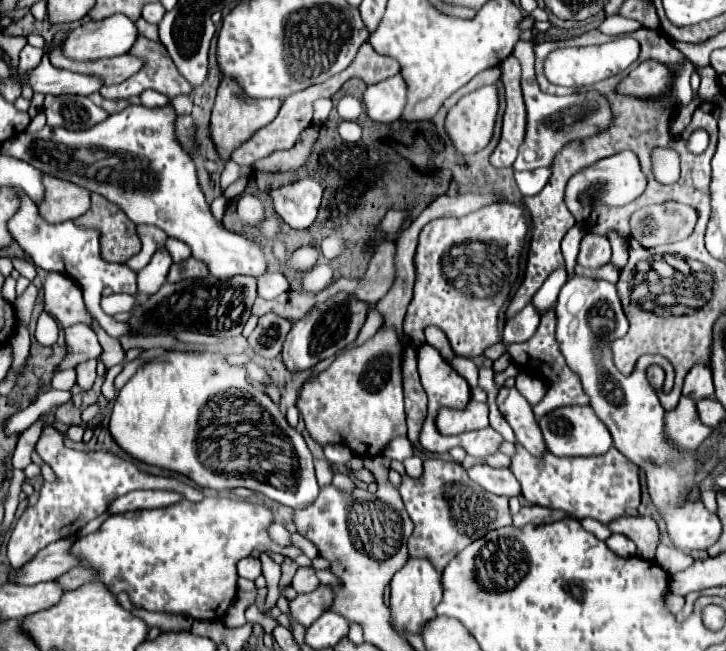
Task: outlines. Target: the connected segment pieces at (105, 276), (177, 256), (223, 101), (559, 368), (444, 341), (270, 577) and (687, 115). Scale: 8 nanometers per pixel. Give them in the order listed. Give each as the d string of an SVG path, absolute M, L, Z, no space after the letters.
M22 190L18 194L22 200L22 206L14 214L14 218L8 222L12 236L16 238L20 248L24 252L28 252L30 258L34 258L34 266L38 266L42 270L60 272L60 274L72 278L74 282L78 282L78 286L82 288L88 312L98 318L100 294L102 294L104 286L108 286L104 282L136 282L136 272L130 270L126 264L112 264L102 258L102 254L100 254L100 236L102 234L98 228L82 228L74 220L50 224L40 216L38 206Z
M169 237L166 241L165 248L171 255L174 263L182 262L182 260L190 258L190 248L188 248L188 244L184 244L184 242L176 240L176 238Z
M224 76L220 82L220 88L218 88L216 104L212 110L212 126L210 126L212 140L214 140L220 156L224 160L228 160L232 154L232 148L238 148L242 142L246 142L252 136L252 132L270 124L272 118L276 118L282 102L284 102L282 98L246 98L240 84L236 84L236 80Z
M552 306L550 310L546 310L542 314L542 324L538 326L538 332L534 334L532 340L524 342L524 344L508 344L508 354L512 356L512 360L528 374L532 376L540 376L542 380L546 380L550 386L548 386L548 392L546 396L542 398L542 402L538 402L534 406L534 416L536 418L542 418L544 414L556 410L556 408L562 408L562 406L570 406L570 404L588 404L588 398L584 394L584 388L580 384L580 378L568 368L562 352L560 352L560 346L556 344L556 308Z
M429 326L426 328L425 336L426 342L435 347L447 361L451 361L456 356L445 334L438 327Z
M260 554L260 562L262 562L262 574L268 582L268 598L266 598L266 610L264 614L268 614L270 606L276 602L280 590L278 590L278 580L280 580L280 564L276 564L268 554Z
M694 94L694 98L692 98L690 104L680 106L680 108L676 110L676 114L674 114L674 118L672 118L672 134L674 134L674 136L678 136L678 134L688 126L690 118L692 118L692 114L694 114L694 110L698 108L700 102L702 102L700 94Z

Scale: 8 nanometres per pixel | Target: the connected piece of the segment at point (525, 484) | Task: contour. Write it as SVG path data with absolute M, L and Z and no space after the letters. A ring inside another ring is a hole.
M516 442L510 470L522 486L522 496L530 504L562 510L568 518L584 520L590 516L602 524L610 524L624 516L628 508L637 509L641 503L639 468L614 446L610 452L590 458L558 458L550 452L544 452L544 456L538 458Z

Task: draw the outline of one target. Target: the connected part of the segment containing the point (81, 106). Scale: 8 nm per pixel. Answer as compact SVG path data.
M66 94L46 96L44 112L50 126L64 126L68 130L84 130L108 118L108 112L96 106L88 96Z

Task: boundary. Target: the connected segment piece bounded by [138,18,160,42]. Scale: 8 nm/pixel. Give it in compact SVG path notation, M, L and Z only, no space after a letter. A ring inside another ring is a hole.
M138 20L138 28L142 30L142 36L146 36L148 40L152 40L152 42L160 42L158 40L158 26L156 24L150 24L150 22L146 22L146 20Z

